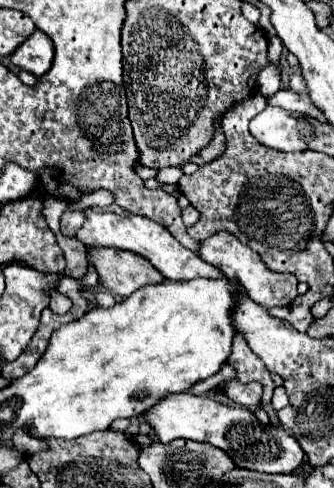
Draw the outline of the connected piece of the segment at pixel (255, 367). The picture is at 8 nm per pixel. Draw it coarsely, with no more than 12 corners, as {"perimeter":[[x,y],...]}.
{"perimeter":[[238,333],[232,343],[230,365],[240,383],[264,385],[262,407],[270,403],[274,381]]}

